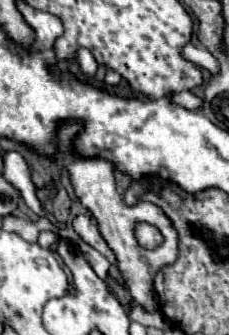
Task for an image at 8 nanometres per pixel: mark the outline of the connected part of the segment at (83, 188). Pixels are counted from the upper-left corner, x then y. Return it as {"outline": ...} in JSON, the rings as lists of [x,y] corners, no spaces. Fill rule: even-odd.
{"outline":[[[63,121],[61,125],[57,125],[57,147],[59,147],[61,159],[69,171],[69,179],[71,179],[71,185],[75,189],[75,195],[79,197],[83,207],[87,207],[91,211],[91,215],[97,219],[101,235],[105,237],[109,247],[115,251],[117,261],[119,261],[119,269],[125,277],[125,285],[127,285],[131,297],[141,307],[155,311],[157,309],[157,293],[153,289],[153,277],[163,265],[173,263],[177,259],[177,233],[157,205],[137,203],[137,207],[129,207],[121,199],[121,195],[115,189],[115,177],[113,177],[111,161],[97,159],[97,157],[81,157],[75,151],[73,141],[75,141],[77,133],[81,133],[81,129],[83,129],[81,121]],[[139,223],[149,223],[149,225],[157,227],[163,235],[163,245],[159,245],[155,249],[143,249],[135,237],[135,225],[139,225]]]}

